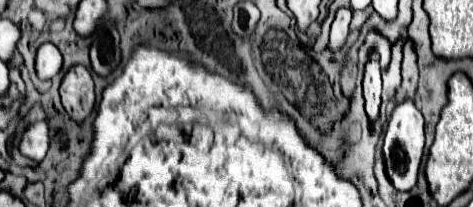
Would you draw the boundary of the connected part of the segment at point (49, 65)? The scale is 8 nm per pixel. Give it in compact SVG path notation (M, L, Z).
M44 42L36 48L34 68L36 68L36 74L40 80L54 78L60 72L60 66L62 66L62 54L54 44Z

